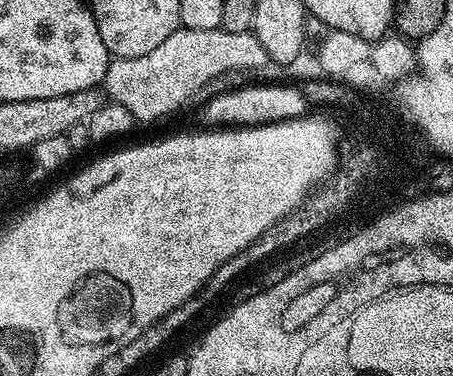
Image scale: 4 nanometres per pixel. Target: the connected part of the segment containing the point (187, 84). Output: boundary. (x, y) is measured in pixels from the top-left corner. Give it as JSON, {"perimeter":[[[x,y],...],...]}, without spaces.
{"perimeter":[[[179,26],[164,42],[144,57],[111,58],[106,76],[101,81],[107,100],[128,109],[139,124],[162,119],[182,107],[201,87],[229,71],[254,71],[267,66],[270,57],[264,45],[250,31],[232,33],[216,29],[188,29]]]}

